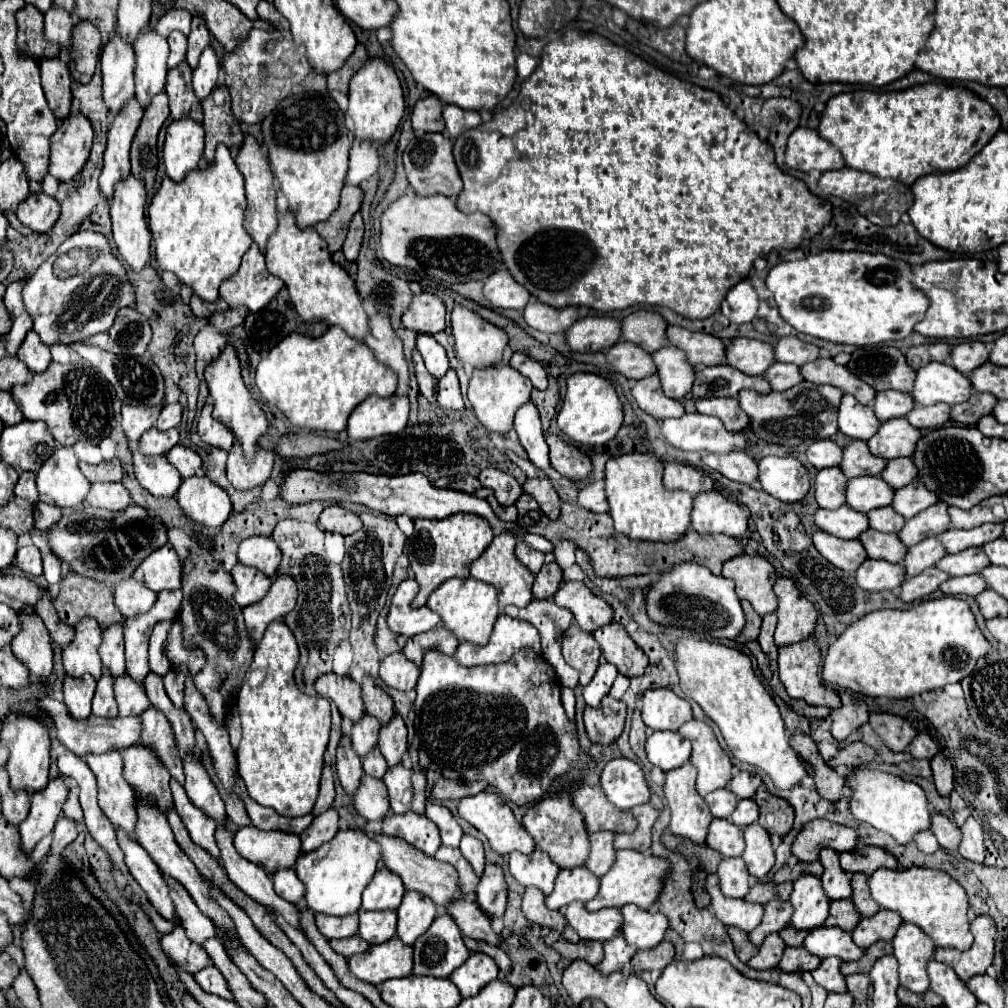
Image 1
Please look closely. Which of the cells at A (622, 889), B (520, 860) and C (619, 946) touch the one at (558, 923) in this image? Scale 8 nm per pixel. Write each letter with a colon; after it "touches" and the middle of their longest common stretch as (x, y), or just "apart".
A: apart
B: touches (537, 889)
C: apart

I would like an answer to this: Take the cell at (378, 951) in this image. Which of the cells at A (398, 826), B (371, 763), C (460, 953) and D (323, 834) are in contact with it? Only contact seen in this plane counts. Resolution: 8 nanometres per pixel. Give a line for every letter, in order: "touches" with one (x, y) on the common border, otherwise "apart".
A: apart
B: apart
C: touches (412, 959)
D: apart

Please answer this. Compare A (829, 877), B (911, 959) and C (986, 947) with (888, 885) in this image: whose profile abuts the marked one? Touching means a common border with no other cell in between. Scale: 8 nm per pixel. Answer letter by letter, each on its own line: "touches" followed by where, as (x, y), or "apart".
A: apart
B: touches (921, 930)
C: touches (960, 949)

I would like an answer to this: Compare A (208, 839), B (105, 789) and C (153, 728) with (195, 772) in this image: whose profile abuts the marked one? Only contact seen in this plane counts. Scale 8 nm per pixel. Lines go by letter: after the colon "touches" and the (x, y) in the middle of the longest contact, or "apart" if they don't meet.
A: touches (198, 807)
B: apart
C: touches (183, 771)

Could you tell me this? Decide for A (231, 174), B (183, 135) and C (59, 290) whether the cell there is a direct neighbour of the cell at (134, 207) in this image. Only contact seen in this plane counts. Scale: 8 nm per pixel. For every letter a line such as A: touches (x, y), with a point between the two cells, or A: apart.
A: touches (150, 239)
B: apart
C: touches (122, 261)

